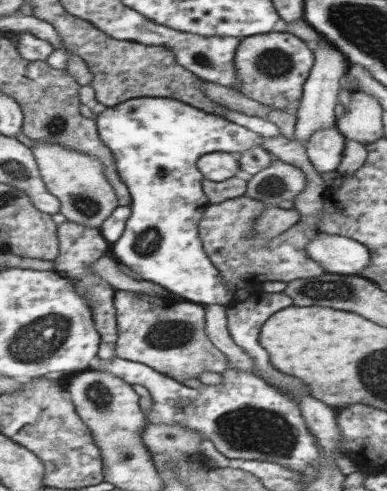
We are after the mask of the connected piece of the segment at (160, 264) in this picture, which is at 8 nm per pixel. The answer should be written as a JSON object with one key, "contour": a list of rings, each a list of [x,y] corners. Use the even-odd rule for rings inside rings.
{"contour":[[[138,97],[119,105],[107,105],[107,108],[95,117],[98,133],[102,142],[114,154],[118,174],[129,187],[132,197],[131,215],[121,237],[113,245],[117,262],[127,265],[145,281],[157,281],[157,285],[173,294],[180,295],[187,302],[221,306],[233,302],[234,291],[226,287],[222,275],[202,245],[198,223],[210,203],[202,181],[205,175],[198,168],[198,160],[213,152],[238,155],[248,149],[262,147],[264,137],[241,125],[235,124],[226,117],[204,112],[173,97]]]}

